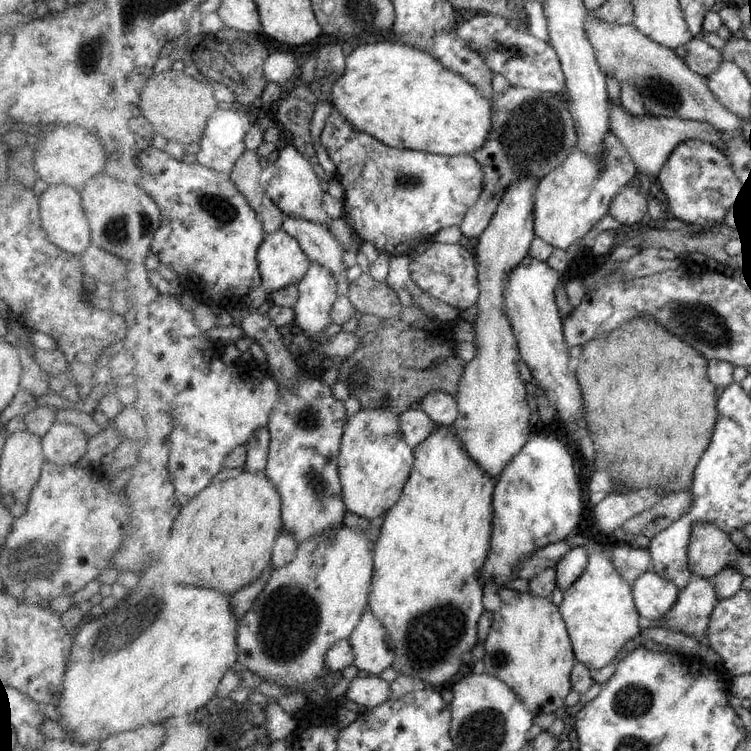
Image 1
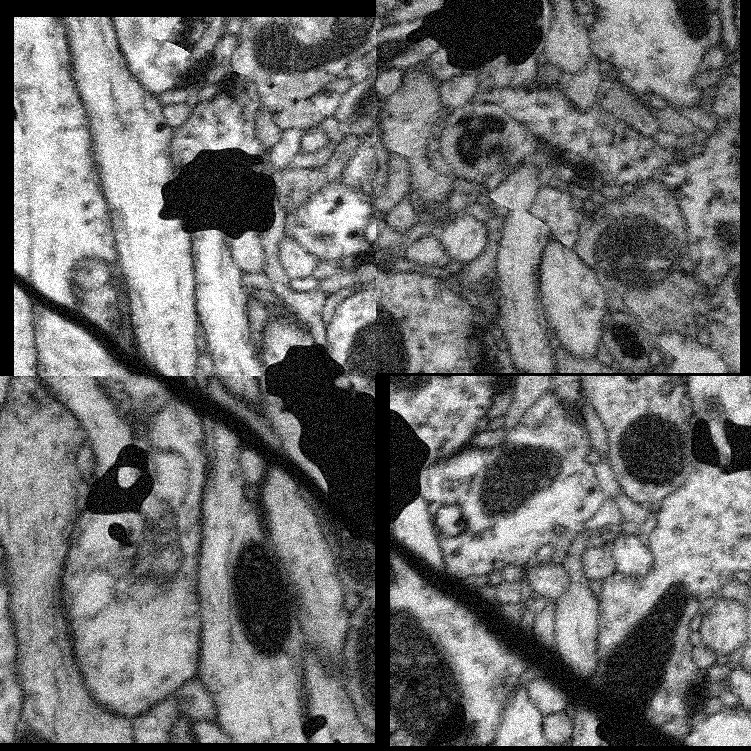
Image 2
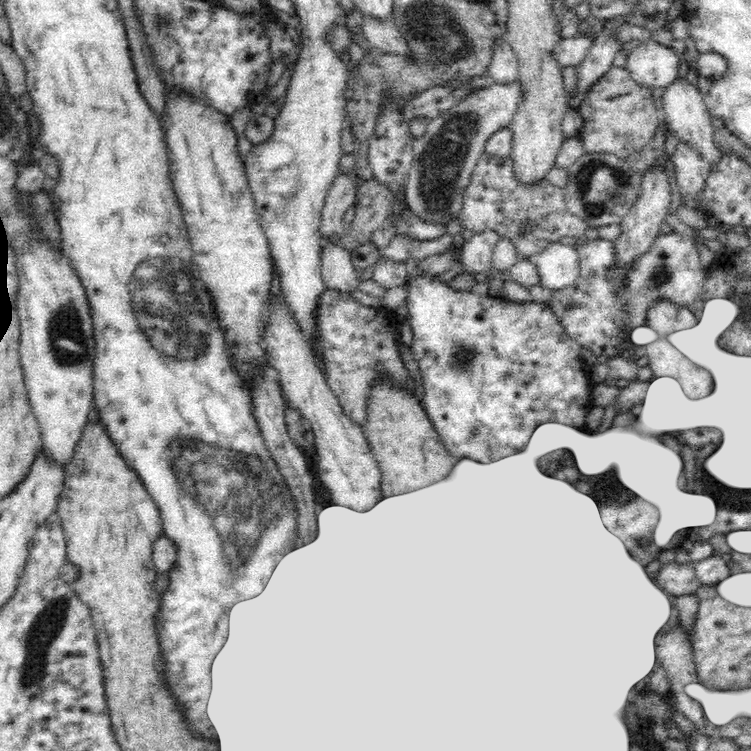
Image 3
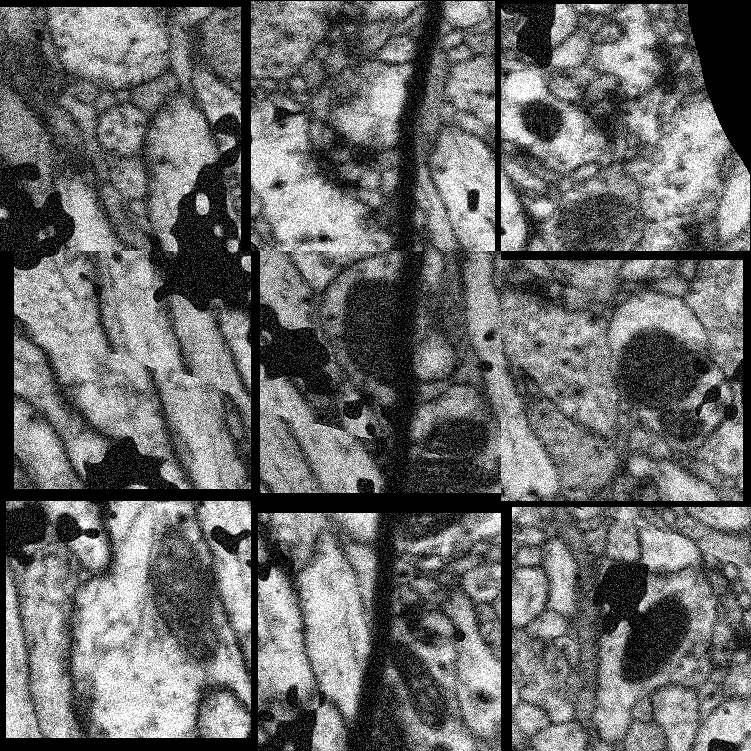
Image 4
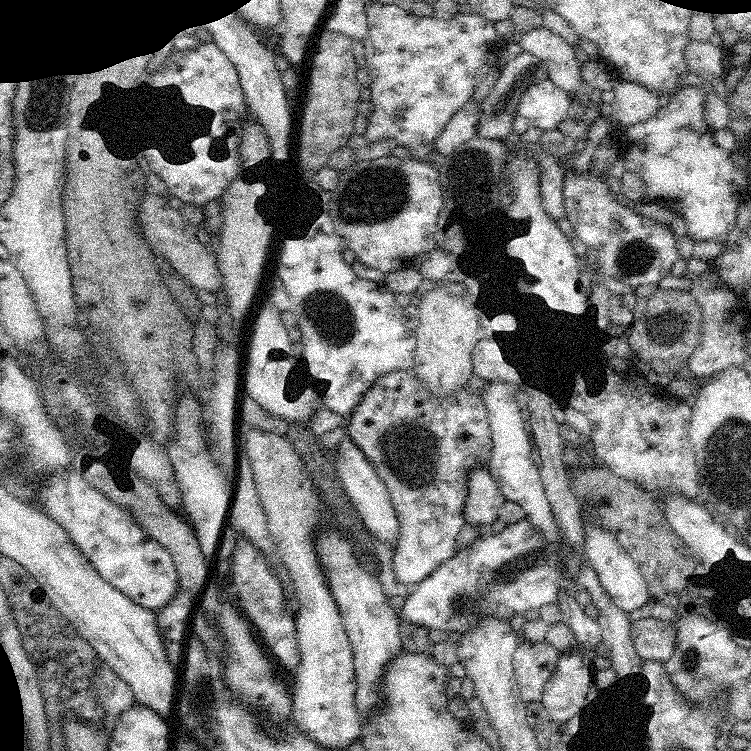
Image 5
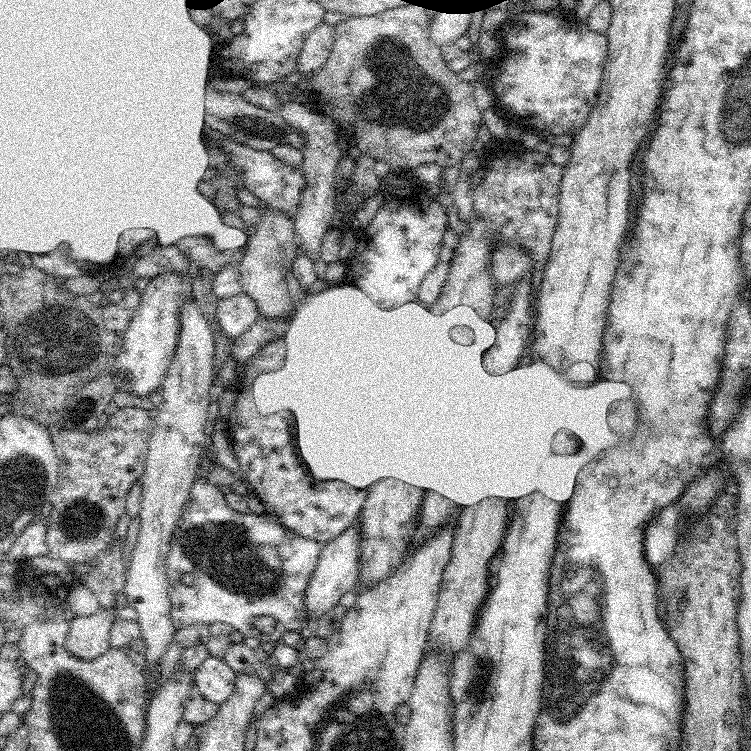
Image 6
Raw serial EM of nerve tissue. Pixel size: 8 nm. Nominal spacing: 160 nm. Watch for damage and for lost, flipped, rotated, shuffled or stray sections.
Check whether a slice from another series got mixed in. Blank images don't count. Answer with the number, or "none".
1

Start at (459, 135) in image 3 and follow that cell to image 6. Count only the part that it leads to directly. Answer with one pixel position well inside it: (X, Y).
(243, 122)

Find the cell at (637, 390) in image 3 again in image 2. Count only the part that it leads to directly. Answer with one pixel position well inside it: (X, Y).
(534, 381)

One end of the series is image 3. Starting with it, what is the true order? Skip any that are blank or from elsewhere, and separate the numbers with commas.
3, 2, 6, 4, 5

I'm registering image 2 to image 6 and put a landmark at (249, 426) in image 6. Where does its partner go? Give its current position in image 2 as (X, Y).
(456, 356)

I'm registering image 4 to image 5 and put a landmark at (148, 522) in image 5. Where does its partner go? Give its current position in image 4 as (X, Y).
(122, 406)

